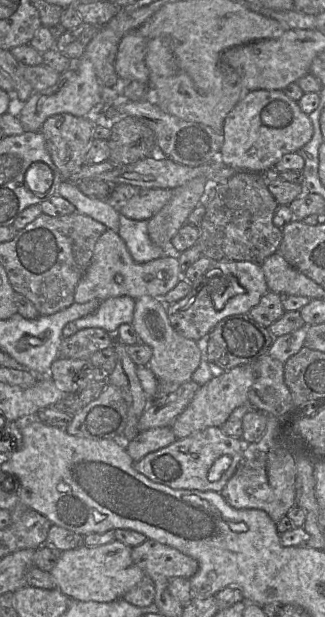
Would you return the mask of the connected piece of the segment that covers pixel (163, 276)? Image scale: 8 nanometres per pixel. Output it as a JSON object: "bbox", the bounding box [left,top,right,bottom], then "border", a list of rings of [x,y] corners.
{"bbox":[74,228,182,303],"border":[[[107,228],[95,244],[90,265],[76,286],[74,300],[76,303],[86,303],[92,299],[105,300],[119,296],[129,296],[134,300],[146,295],[152,297],[163,297],[173,289],[181,279],[182,272],[177,258],[167,255],[145,263],[137,263],[132,258],[125,241],[117,232]]]}

